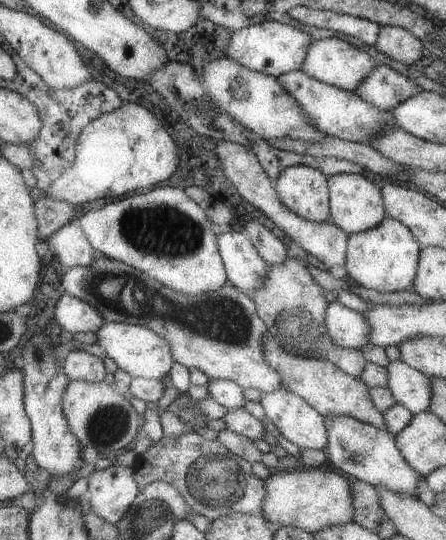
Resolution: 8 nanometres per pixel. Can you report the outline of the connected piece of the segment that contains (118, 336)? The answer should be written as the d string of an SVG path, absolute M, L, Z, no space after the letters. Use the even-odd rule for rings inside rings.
M126 322L106 323L98 329L97 344L105 351L107 357L113 359L117 367L133 378L163 380L169 375L175 364L172 346L157 331L149 327L129 324Z

